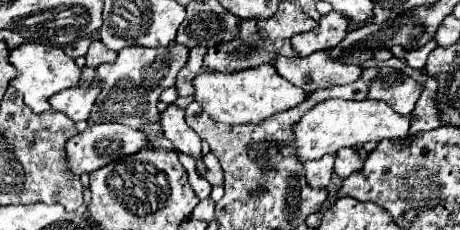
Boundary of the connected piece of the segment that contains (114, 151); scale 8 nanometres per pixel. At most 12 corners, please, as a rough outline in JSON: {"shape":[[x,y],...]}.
{"shape":[[91,124],[65,144],[67,170],[91,174],[147,146],[123,124]]}

